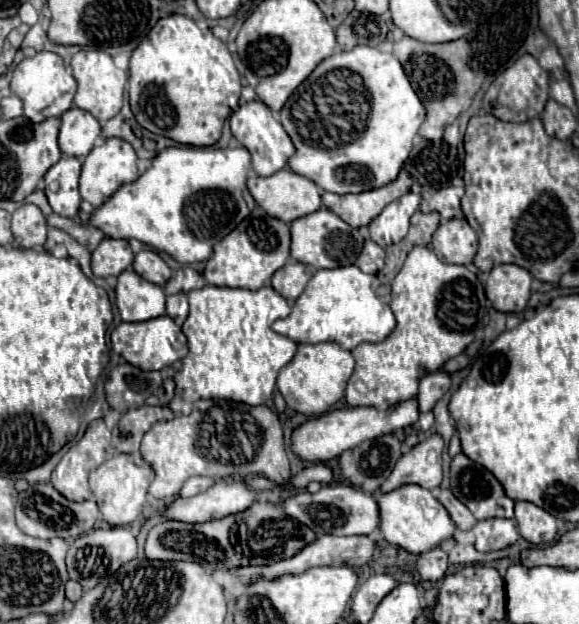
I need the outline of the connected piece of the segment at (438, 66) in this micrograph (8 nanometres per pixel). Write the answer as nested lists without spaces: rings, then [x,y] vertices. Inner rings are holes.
[[[403,36],[393,44],[393,54],[401,62],[413,90],[427,110],[427,118],[419,130],[419,136],[425,140],[439,140],[443,136],[445,126],[453,124],[455,118],[467,110],[473,102],[473,96],[481,88],[473,70],[467,66],[469,60],[469,42],[465,38],[445,42],[445,44],[425,44]]]

